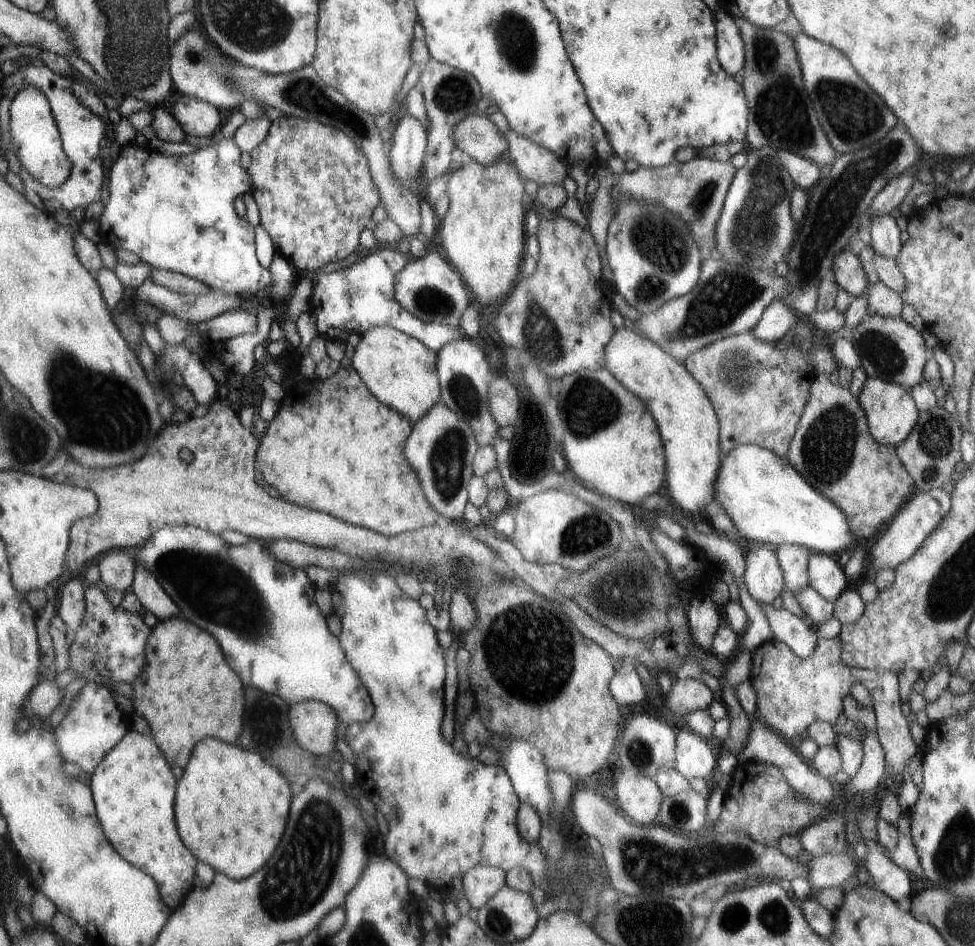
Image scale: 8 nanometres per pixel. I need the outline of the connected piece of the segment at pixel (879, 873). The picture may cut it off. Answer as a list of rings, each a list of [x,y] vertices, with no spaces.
[[[864,839],[868,848],[868,856],[862,861],[866,870],[873,878],[874,887],[882,894],[899,903],[905,898],[912,897],[912,884],[908,872],[901,870],[882,850],[876,842]]]

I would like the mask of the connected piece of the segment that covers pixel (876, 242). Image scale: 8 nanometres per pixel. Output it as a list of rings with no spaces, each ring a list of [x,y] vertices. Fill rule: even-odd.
[[[890,213],[882,216],[874,216],[872,222],[868,225],[871,235],[871,246],[878,258],[886,260],[896,260],[900,256],[902,240],[901,231],[897,226],[896,220]]]

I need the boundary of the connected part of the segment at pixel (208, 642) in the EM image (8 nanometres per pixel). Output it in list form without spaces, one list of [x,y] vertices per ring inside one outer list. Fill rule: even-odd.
[[[184,617],[172,618],[159,622],[148,644],[148,672],[144,680],[134,682],[135,713],[140,714],[150,722],[151,737],[162,748],[171,766],[186,770],[190,760],[195,757],[199,743],[216,736],[229,744],[236,744],[244,734],[244,714],[246,714],[246,686],[242,678],[228,664],[218,640],[202,630],[198,624],[184,620]]]

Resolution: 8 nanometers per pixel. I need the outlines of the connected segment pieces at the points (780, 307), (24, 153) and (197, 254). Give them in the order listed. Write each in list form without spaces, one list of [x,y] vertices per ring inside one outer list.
[[[776,298],[764,310],[763,318],[753,329],[754,336],[762,342],[778,342],[786,334],[791,334],[794,326],[798,324],[798,319],[782,300]]]
[[[26,86],[11,107],[12,140],[16,154],[28,172],[48,188],[64,186],[70,179],[72,164],[64,151],[62,132],[60,131],[51,100],[36,86]]]
[[[226,138],[222,142],[216,144],[216,146],[198,150],[188,156],[166,156],[164,152],[160,152],[158,149],[154,149],[150,146],[143,147],[133,143],[124,148],[120,153],[118,160],[112,166],[109,183],[109,204],[105,206],[105,212],[101,218],[100,224],[103,242],[108,243],[114,250],[125,249],[138,255],[138,257],[142,258],[143,262],[151,265],[153,269],[170,270],[170,272],[178,272],[187,276],[192,276],[197,280],[206,282],[212,289],[224,290],[224,292],[236,294],[236,296],[255,297],[266,292],[272,287],[272,284],[274,284],[274,276],[272,276],[271,270],[266,267],[259,258],[257,228],[249,219],[240,216],[236,209],[236,200],[241,195],[252,193],[253,184],[250,173],[244,170],[244,166],[242,166],[242,150],[234,138]]]

